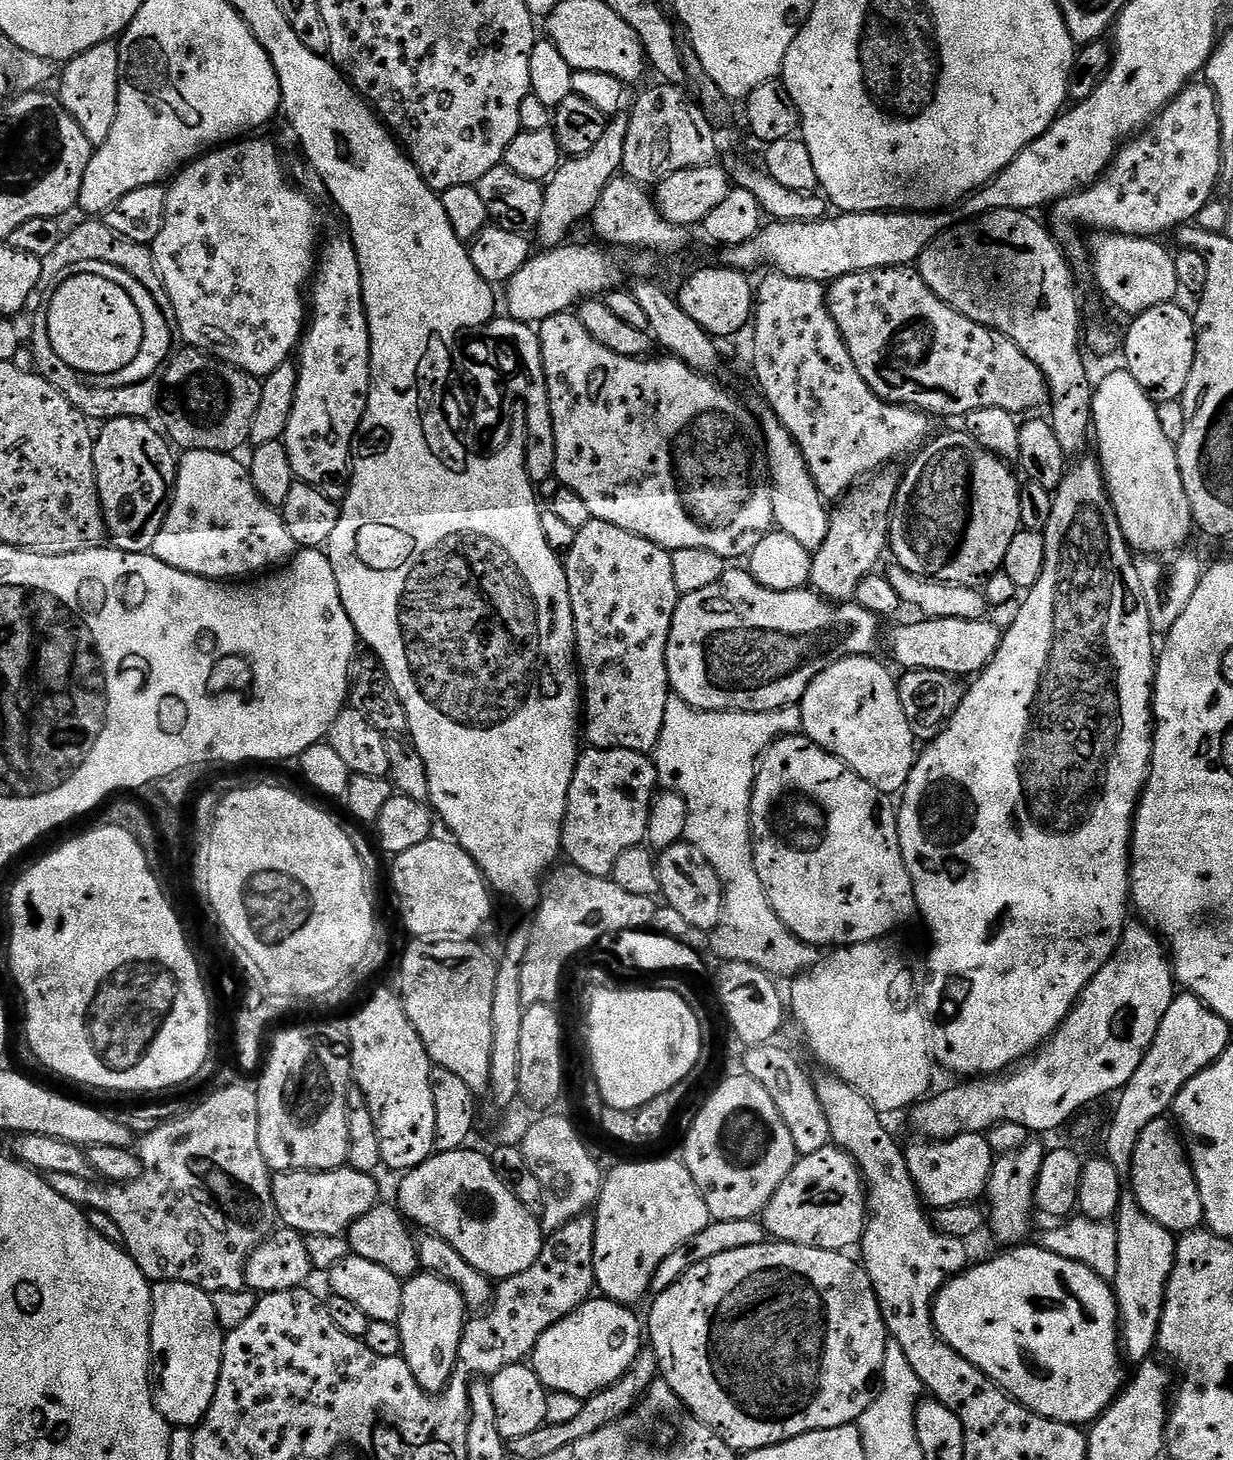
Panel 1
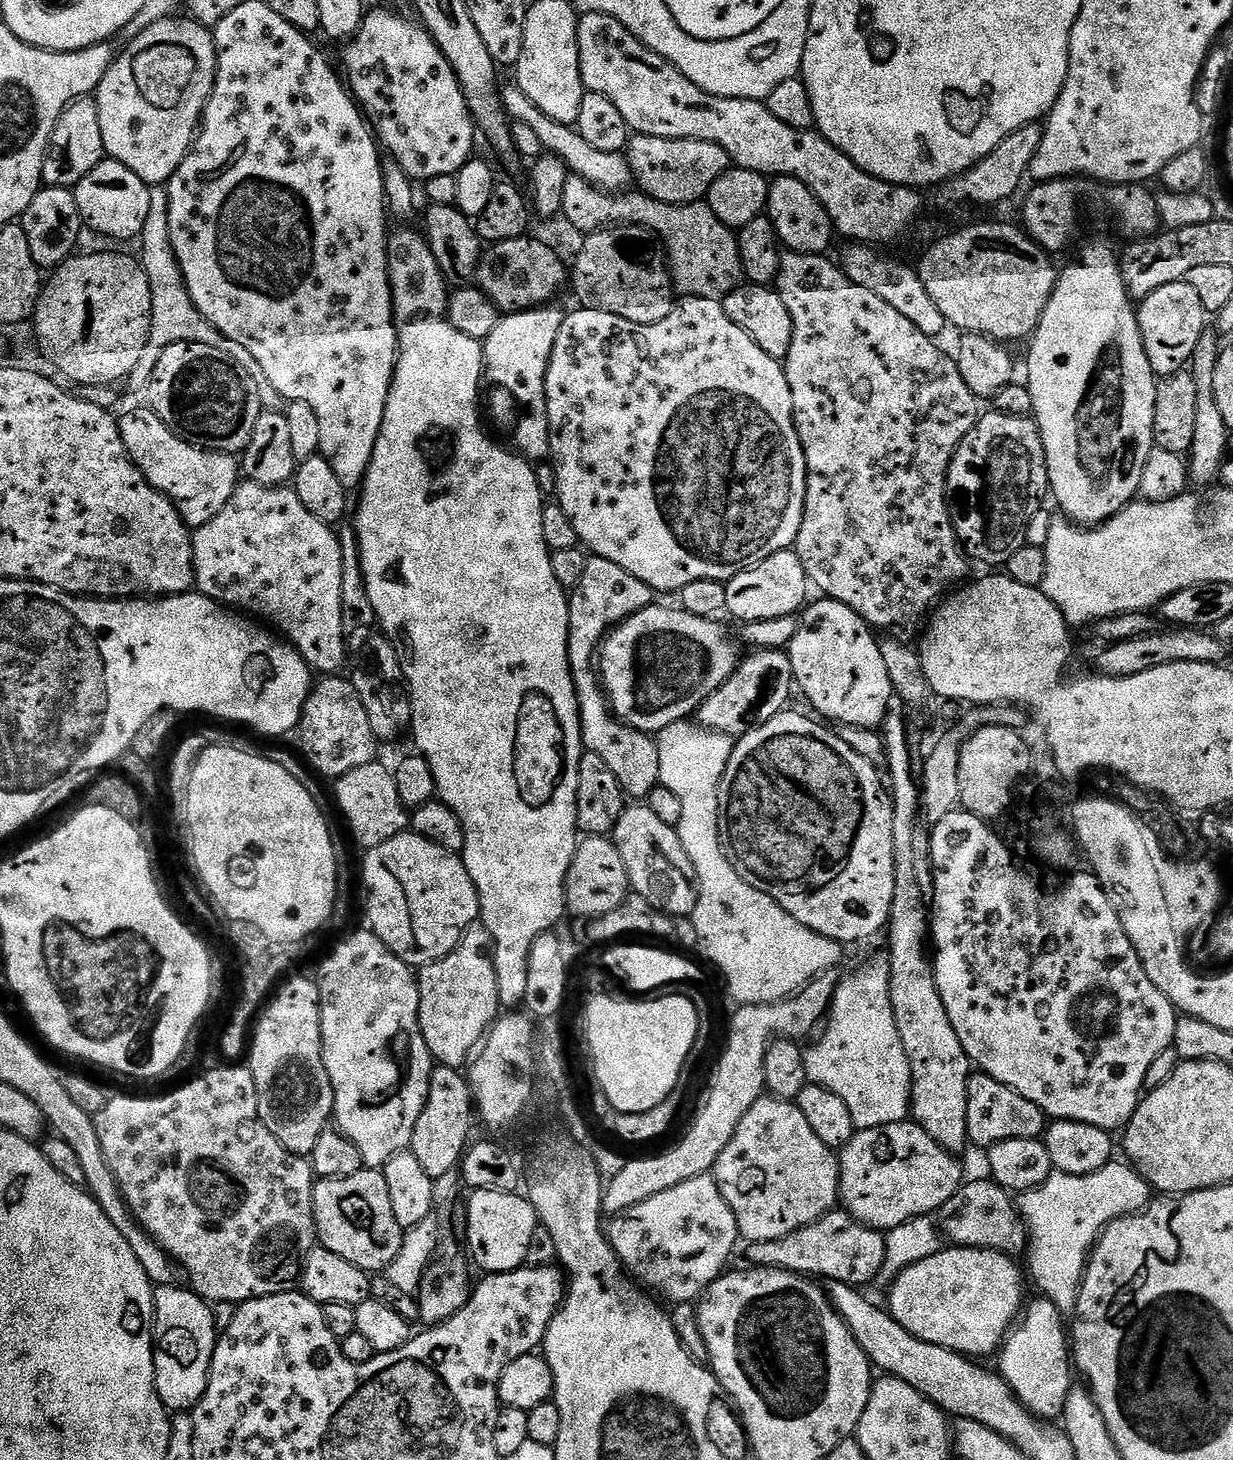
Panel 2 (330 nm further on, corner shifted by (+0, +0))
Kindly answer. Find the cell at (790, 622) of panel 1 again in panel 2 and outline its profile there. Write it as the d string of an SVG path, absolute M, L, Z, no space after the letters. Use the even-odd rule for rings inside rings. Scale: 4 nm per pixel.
M649 606L628 620L617 624L604 638L598 652L598 676L612 715L621 724L629 724L640 732L659 734L666 726L688 720L714 690L718 690L736 672L738 655L730 644L727 630L719 619L698 618L679 606L656 608Z

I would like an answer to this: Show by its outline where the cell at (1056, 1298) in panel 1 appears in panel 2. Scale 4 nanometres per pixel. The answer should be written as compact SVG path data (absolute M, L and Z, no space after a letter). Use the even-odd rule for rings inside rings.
M945 1247L891 1281L887 1311L922 1342L949 1348L969 1358L988 1356L992 1351L993 1355L1026 1304L1026 1276L1012 1260L1015 1259L1009 1253L989 1248Z

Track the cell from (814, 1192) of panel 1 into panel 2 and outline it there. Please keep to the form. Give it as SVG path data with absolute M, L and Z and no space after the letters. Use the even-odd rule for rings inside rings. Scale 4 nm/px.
M905 1122L902 1124L891 1124L890 1126L878 1126L877 1128L861 1128L856 1135L852 1137L852 1141L845 1148L839 1149L838 1159L840 1162L840 1198L839 1203L842 1205L843 1211L854 1217L860 1224L864 1224L867 1228L875 1228L878 1232L887 1233L890 1228L897 1228L906 1222L910 1222L919 1216L932 1216L946 1202L950 1202L950 1198L965 1183L964 1168L959 1164L957 1157L953 1153L946 1151L938 1146L938 1142L934 1142L932 1138L920 1126L914 1122Z

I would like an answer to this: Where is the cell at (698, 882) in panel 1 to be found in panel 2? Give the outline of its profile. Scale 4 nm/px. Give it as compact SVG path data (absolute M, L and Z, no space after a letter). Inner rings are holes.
M628 806L618 818L610 839L616 845L618 854L622 854L628 887L635 895L646 898L646 902L654 906L656 911L665 912L673 918L691 917L696 908L696 878L690 858L686 850L682 850L680 836L673 825L662 822L662 818L658 818L658 814L646 806Z

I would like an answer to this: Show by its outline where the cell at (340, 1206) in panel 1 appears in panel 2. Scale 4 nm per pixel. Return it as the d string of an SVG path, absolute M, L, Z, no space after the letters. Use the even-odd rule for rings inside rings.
M361 1170L358 1174L350 1174L350 1178L317 1179L312 1186L312 1205L316 1234L319 1243L326 1250L334 1250L334 1254L346 1258L346 1262L354 1262L354 1266L369 1274L383 1273L394 1262L394 1258L398 1258L405 1229L400 1227L398 1218L394 1218L394 1210L390 1207L390 1190L386 1190L383 1171Z

